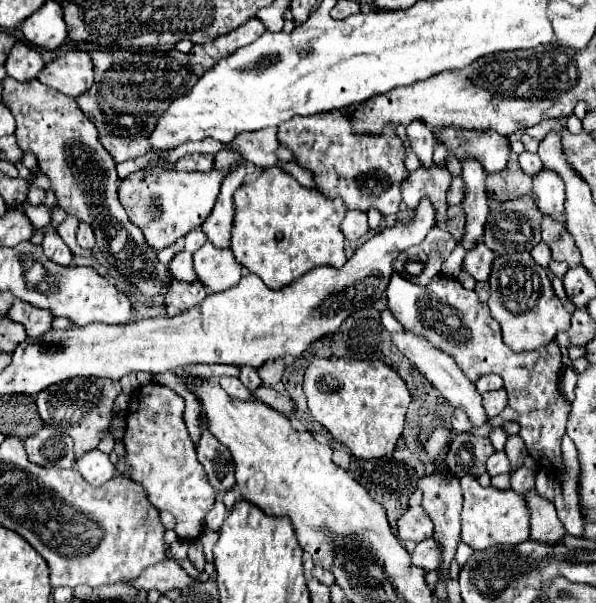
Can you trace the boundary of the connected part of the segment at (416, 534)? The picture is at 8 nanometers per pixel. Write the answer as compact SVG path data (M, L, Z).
M417 505L417 507L409 507L397 521L399 527L399 539L401 541L423 541L427 537L433 535L433 527L431 527L431 519L427 517L427 513Z

